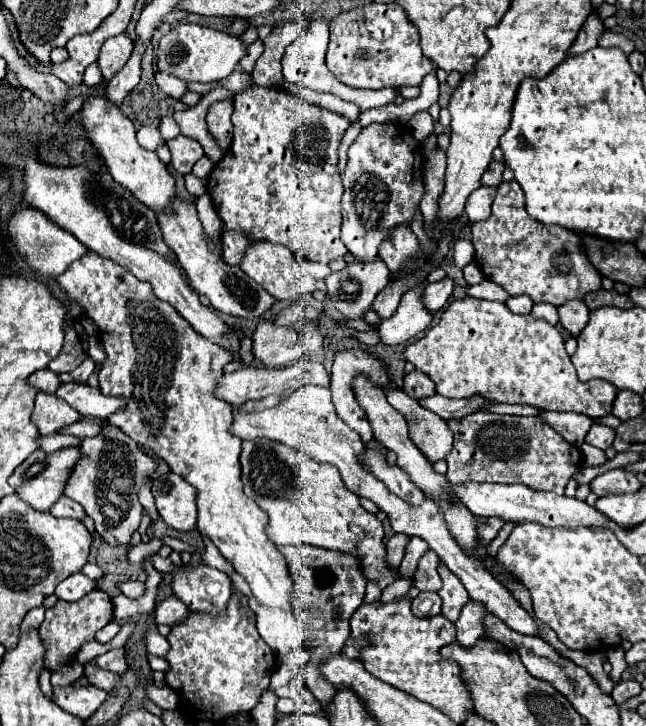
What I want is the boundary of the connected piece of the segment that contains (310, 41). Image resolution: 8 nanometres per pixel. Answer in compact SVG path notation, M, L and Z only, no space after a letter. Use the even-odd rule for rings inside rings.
M323 20L311 22L309 28L285 52L285 56L283 56L283 78L287 82L293 82L293 84L305 84L311 90L329 92L333 96L349 100L349 102L357 104L361 110L377 108L377 106L387 106L387 104L395 102L397 92L393 88L389 88L389 90L355 90L355 88L349 88L349 86L337 82L335 76L331 74L331 70L325 64L327 44L329 44L329 26L327 26L327 22L323 22Z

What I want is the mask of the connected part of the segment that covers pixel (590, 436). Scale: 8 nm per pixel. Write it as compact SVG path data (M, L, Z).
M593 424L585 436L585 442L595 446L595 448L601 448L601 450L607 450L611 444L613 444L613 438L615 438L615 430L609 428L609 426L603 426L603 424Z

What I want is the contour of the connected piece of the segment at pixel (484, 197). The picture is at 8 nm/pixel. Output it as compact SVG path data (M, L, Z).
M479 186L479 188L467 198L465 212L467 212L467 216L469 216L471 222L479 222L479 220L489 218L489 214L491 214L491 202L493 202L493 198L495 198L495 192L497 192L497 188Z

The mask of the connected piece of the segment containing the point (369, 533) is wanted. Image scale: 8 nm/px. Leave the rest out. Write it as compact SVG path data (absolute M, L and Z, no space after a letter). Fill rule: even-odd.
M255 438L243 442L241 470L245 494L269 514L269 538L275 544L313 544L329 550L353 552L363 558L363 574L369 580L377 580L381 588L399 578L399 574L391 572L385 562L381 522L359 504L357 494L345 488L337 468L331 464L319 464L303 452L275 440Z

